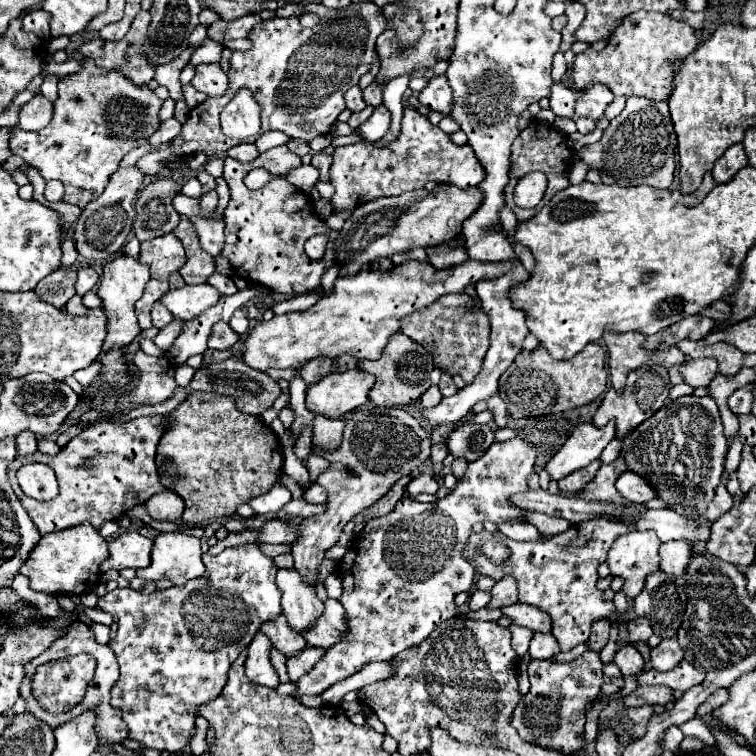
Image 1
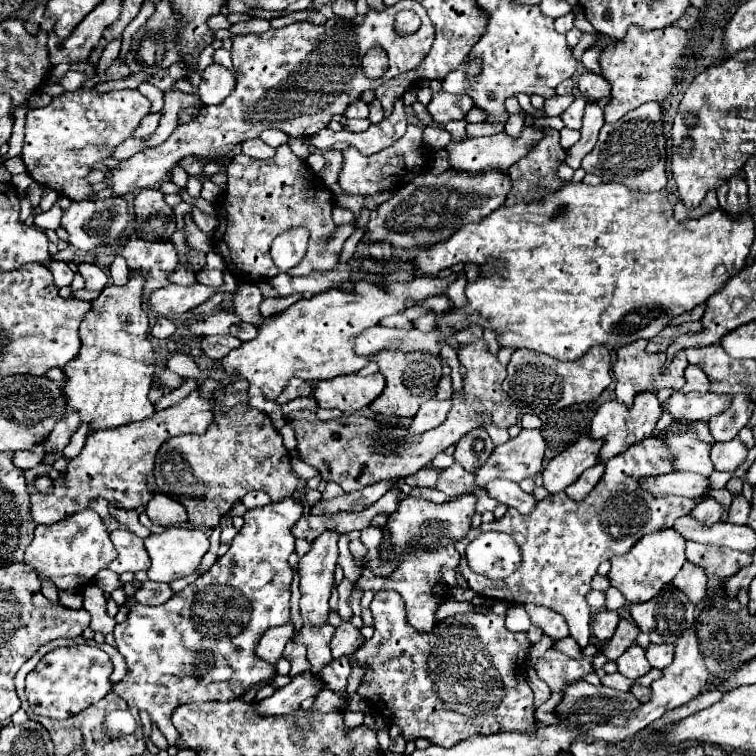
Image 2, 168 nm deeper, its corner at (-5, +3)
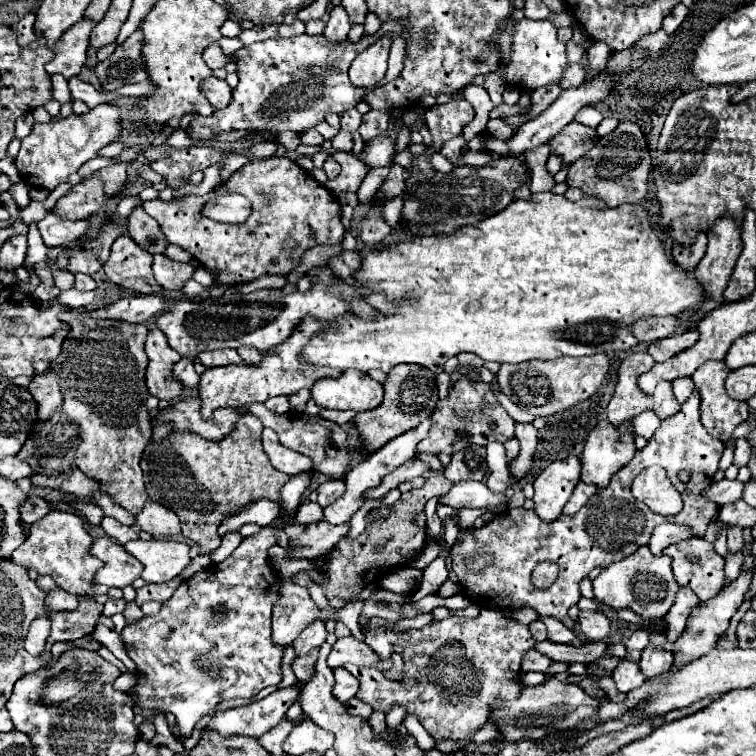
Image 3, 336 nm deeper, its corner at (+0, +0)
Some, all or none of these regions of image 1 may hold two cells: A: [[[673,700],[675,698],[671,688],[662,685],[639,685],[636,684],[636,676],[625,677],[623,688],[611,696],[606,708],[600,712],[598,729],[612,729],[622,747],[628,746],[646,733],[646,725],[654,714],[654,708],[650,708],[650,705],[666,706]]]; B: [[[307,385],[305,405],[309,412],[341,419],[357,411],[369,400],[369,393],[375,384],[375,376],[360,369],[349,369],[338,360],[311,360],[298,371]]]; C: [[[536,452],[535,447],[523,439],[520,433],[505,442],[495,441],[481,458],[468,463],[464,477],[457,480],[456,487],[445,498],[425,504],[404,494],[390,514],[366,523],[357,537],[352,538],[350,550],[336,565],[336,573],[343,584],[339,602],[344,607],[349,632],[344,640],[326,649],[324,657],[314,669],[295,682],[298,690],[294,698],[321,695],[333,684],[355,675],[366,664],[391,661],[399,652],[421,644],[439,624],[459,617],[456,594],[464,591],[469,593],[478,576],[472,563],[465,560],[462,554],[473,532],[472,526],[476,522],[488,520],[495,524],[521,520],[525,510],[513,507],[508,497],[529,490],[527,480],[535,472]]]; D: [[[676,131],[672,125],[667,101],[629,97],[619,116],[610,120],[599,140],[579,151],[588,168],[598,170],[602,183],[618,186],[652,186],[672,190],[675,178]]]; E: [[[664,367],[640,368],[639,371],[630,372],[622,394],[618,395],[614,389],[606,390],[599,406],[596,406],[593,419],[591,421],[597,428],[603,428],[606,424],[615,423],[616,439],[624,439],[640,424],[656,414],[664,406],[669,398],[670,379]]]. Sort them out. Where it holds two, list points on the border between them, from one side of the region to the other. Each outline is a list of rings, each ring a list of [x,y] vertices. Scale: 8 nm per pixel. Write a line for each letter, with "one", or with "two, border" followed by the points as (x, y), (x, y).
A: two, border (639, 685), (623, 700), (629, 706), (649, 705)
B: two, border (347, 371), (328, 373), (307, 387)
C: one
D: one
E: one

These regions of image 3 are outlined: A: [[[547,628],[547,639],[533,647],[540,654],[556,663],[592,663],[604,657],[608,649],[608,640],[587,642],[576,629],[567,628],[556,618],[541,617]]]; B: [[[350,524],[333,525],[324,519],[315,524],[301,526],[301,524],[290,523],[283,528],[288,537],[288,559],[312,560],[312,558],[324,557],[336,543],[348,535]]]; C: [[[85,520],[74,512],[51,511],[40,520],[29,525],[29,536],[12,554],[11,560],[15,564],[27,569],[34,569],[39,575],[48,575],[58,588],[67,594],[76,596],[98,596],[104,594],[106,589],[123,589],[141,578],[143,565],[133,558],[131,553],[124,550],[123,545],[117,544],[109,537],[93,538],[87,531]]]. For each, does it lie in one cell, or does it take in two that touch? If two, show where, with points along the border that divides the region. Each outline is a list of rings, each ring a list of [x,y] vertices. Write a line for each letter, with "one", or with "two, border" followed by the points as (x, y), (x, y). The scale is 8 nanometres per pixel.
A: two, border (546, 639), (556, 643), (572, 645), (587, 642)
B: one
C: two, border (95, 539), (89, 551), (102, 565), (93, 575), (92, 582), (102, 584), (106, 588)

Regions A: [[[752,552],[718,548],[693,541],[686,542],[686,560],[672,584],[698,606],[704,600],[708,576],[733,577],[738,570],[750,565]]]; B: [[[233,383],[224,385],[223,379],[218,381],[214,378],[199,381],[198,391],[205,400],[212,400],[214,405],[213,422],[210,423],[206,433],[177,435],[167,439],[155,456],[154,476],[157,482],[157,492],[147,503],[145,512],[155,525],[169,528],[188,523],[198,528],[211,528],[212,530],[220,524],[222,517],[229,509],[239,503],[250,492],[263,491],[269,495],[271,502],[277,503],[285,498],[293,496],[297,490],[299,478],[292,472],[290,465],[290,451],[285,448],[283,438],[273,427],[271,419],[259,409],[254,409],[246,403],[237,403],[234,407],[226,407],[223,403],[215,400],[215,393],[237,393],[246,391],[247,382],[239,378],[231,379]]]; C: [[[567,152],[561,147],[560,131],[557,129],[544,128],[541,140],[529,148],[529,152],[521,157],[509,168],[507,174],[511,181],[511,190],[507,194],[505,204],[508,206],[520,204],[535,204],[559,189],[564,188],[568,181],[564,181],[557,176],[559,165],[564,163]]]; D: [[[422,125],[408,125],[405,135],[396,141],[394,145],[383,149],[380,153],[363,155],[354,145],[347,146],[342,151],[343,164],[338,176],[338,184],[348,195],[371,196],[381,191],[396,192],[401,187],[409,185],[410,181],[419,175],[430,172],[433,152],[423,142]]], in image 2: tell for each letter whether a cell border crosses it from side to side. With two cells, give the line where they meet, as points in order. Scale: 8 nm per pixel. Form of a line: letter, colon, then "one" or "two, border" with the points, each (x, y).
A: two, border (686, 560), (688, 559), (701, 567), (707, 576)
B: two, border (157, 491), (164, 492), (177, 500), (184, 507), (188, 520)
C: one
D: one

